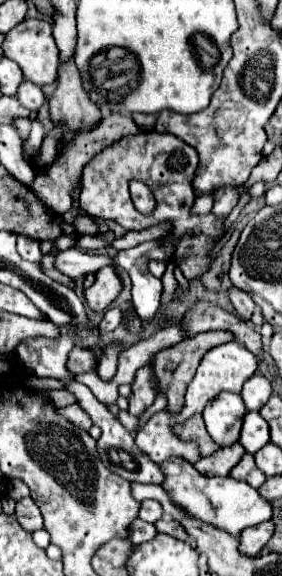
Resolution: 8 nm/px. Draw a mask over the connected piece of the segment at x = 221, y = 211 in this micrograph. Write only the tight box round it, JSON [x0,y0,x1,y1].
[211,185,239,217]

